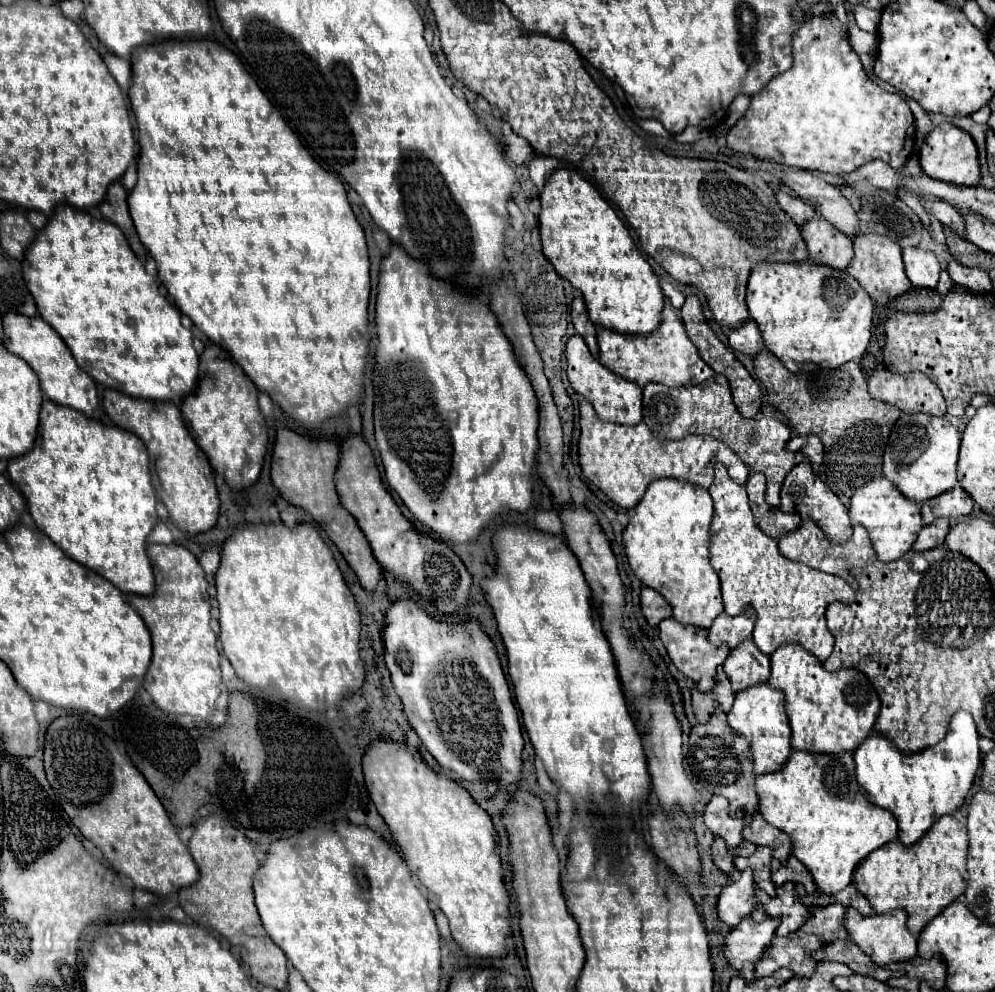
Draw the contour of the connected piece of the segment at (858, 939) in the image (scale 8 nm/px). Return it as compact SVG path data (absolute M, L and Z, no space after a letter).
M849 907L845 913L845 929L853 943L857 943L877 965L889 965L895 961L909 961L917 955L917 937L907 929L907 913L903 909L889 911L885 915L861 915L857 909Z

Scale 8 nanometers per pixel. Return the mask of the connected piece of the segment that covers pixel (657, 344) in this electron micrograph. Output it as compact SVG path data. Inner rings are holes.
M665 299L665 307L661 315L663 319L659 327L647 335L623 335L599 327L597 329L599 361L613 373L621 375L627 381L635 381L641 387L645 387L649 381L663 383L667 387L679 387L679 385L691 385L691 383L701 383L711 379L713 369L699 357L697 347L691 343L691 339L685 333L679 311L671 305L669 299Z

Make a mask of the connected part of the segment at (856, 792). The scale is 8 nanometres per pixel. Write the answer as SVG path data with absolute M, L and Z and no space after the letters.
M793 749L783 769L767 775L759 775L755 785L759 795L759 813L767 819L767 823L785 831L791 837L793 855L803 865L807 865L817 887L827 895L833 895L851 883L853 871L861 859L865 859L871 851L883 847L885 843L897 839L897 831L899 831L897 819L889 815L887 809L877 807L865 799L865 795L861 793L855 781L855 761L849 751L809 753L809 751Z

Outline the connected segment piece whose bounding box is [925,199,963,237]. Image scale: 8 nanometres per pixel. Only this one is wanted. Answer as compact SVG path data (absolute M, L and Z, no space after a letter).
M933 199L933 201L927 201L925 207L931 211L931 215L935 219L939 219L943 225L947 225L949 229L953 229L957 235L963 237L963 219L959 215L959 211L949 205L949 203L943 203L941 199Z

